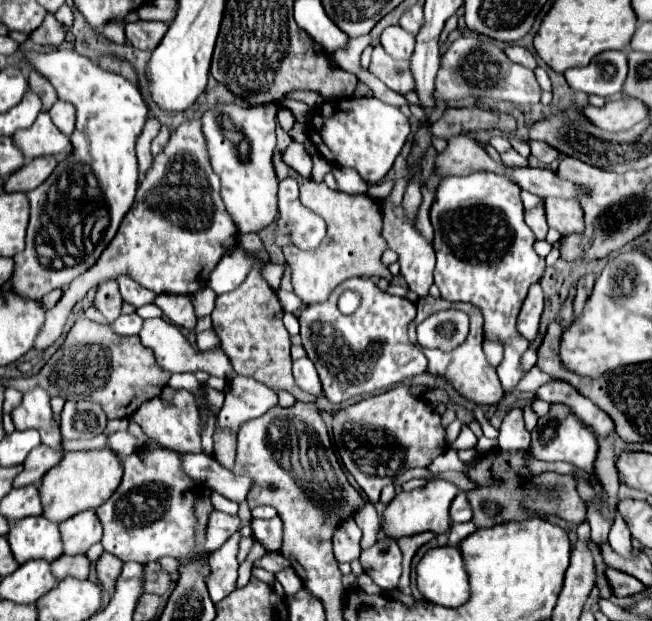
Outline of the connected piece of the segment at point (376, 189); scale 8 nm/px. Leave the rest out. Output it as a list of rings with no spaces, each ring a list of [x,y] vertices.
[[[383,180],[381,184],[371,184],[371,186],[369,186],[369,190],[367,190],[367,194],[371,194],[371,196],[373,196],[373,200],[385,198],[385,196],[389,196],[389,194],[391,194],[393,184],[395,184],[393,180]]]

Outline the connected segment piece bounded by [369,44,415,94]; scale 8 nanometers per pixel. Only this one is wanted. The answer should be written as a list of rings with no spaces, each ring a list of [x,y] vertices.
[[[377,44],[373,48],[369,72],[375,78],[379,78],[385,86],[389,86],[391,90],[395,90],[399,94],[415,92],[415,82],[411,76],[409,60],[395,60],[395,58],[387,56],[387,52],[383,50],[381,44]]]

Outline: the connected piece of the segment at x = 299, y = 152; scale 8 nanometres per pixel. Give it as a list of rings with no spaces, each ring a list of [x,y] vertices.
[[[291,142],[287,146],[287,150],[283,152],[283,162],[293,168],[299,176],[303,176],[305,180],[309,180],[311,176],[311,156],[307,154],[307,150],[303,148],[303,144],[297,144],[297,142]]]

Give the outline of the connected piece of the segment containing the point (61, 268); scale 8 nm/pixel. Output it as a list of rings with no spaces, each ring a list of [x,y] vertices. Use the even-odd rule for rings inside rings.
[[[75,50],[27,52],[27,60],[55,86],[59,100],[67,100],[77,108],[77,124],[71,134],[73,152],[69,154],[77,156],[77,164],[73,164],[71,158],[63,162],[63,172],[73,166],[73,172],[67,172],[73,176],[59,176],[57,180],[55,168],[49,176],[55,178],[55,184],[47,180],[39,188],[27,192],[31,220],[27,228],[27,246],[15,256],[13,292],[39,300],[55,288],[65,288],[73,278],[89,270],[117,234],[117,228],[135,198],[135,144],[149,118],[149,108],[135,84],[121,74],[99,68],[99,64]],[[85,166],[95,172],[97,180],[85,176]],[[67,262],[71,262],[71,266],[67,266]]]

